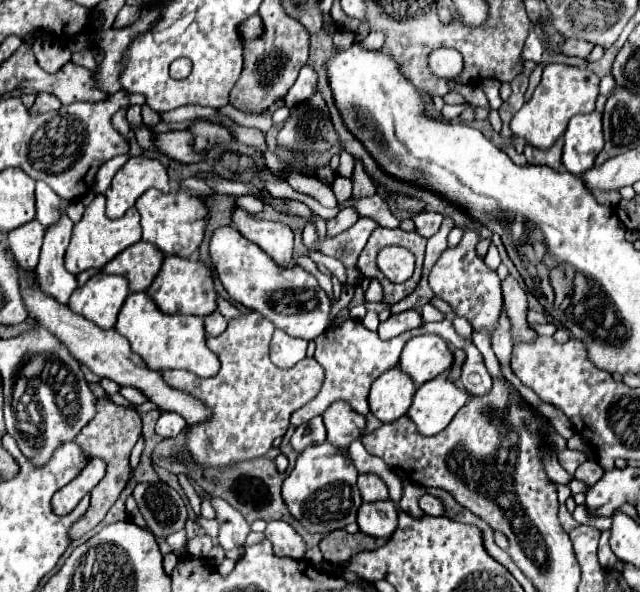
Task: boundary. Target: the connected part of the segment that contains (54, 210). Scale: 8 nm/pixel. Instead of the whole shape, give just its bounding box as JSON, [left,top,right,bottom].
[35,182,61,228]

